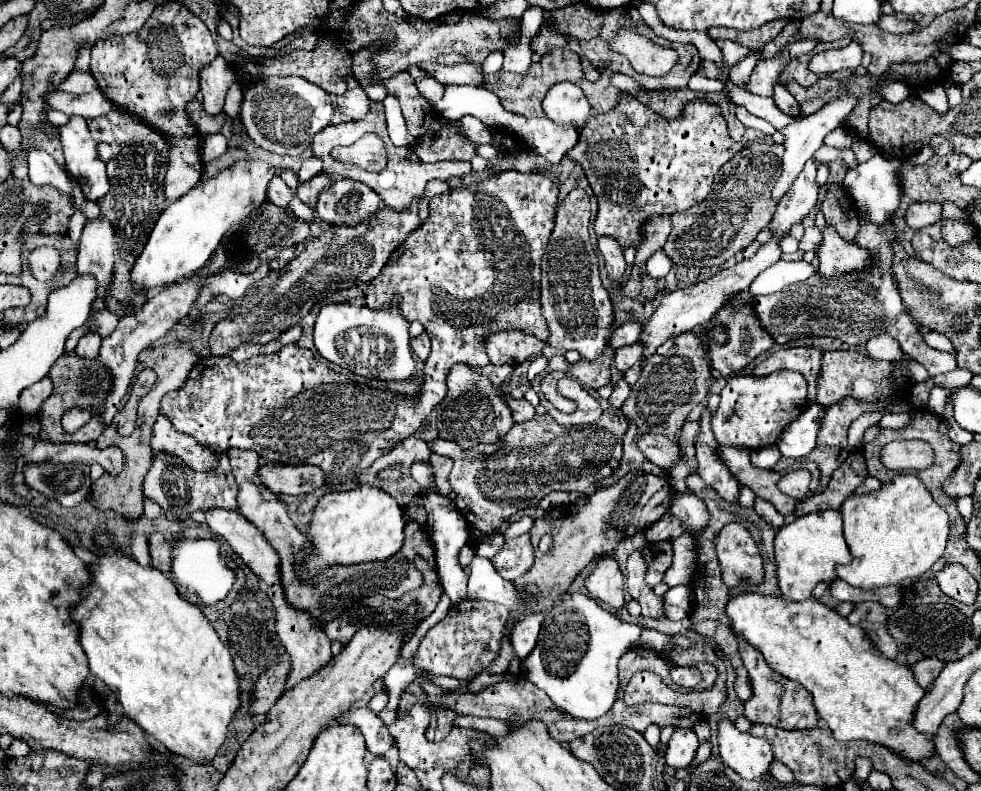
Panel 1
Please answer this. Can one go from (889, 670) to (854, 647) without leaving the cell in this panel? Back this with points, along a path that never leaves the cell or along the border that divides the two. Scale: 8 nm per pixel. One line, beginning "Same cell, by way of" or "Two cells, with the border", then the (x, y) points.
Same cell, by way of (870, 658)

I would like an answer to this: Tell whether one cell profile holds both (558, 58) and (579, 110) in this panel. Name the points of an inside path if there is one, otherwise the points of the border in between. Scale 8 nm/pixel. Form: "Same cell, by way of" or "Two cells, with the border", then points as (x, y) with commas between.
Two cells, with the border (545, 116), (543, 99), (547, 95), (547, 91), (553, 85), (563, 81), (578, 85), (583, 90), (592, 108)

